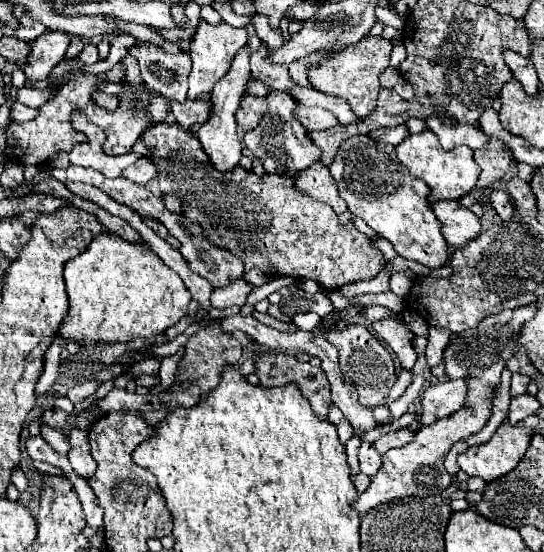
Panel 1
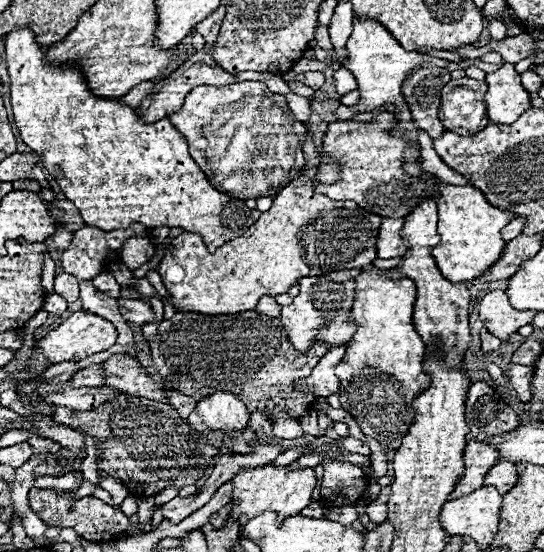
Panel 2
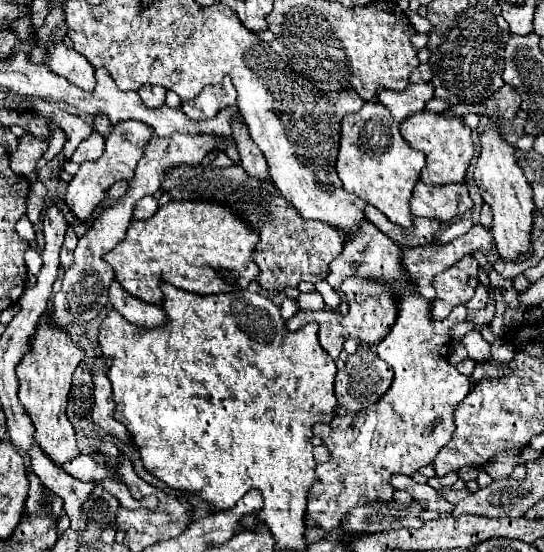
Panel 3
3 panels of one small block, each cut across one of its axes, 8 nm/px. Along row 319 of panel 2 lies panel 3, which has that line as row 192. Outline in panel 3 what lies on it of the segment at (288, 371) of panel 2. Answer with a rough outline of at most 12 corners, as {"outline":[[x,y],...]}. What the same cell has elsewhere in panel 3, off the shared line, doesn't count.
{"outline":[[176,166],[172,200],[214,198],[260,234],[258,284],[316,284],[344,234],[242,166]]}

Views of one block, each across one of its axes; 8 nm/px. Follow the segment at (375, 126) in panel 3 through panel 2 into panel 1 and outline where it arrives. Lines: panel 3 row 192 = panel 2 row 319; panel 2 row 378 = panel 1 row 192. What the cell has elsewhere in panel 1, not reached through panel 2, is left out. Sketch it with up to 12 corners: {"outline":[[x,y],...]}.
{"outline":[[348,138],[330,174],[348,210],[428,268],[448,244],[392,144]]}

